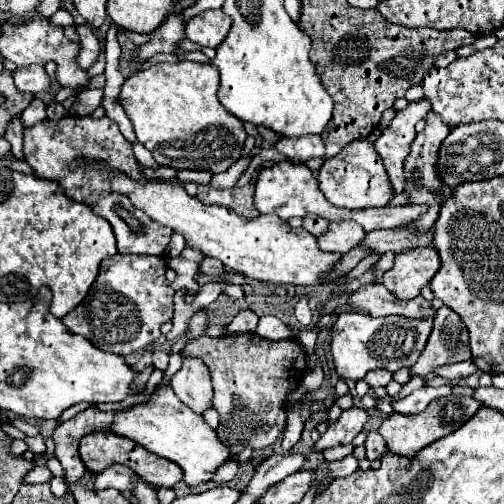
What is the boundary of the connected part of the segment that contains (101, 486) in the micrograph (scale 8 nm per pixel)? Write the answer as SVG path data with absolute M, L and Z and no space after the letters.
M113 464L101 474L95 476L95 490L105 490L105 488L115 488L119 492L129 492L133 494L135 482L143 482L131 468L123 464Z

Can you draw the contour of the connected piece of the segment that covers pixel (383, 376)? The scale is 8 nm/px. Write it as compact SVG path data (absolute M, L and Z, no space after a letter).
M379 368L379 370L367 372L363 380L369 384L369 388L379 388L379 386L387 386L391 382L391 376L393 376L393 372Z

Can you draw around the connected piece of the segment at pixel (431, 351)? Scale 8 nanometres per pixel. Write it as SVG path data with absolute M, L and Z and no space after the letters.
M441 306L435 314L433 332L427 340L423 354L411 368L411 376L427 376L435 368L445 364L455 364L471 358L469 334L461 318L447 306Z

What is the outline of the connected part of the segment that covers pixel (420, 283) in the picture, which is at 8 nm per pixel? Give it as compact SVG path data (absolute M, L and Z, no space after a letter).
M427 246L423 250L407 250L395 256L395 264L383 276L383 286L399 300L411 300L419 296L421 288L429 284L433 274L439 270L437 252Z

